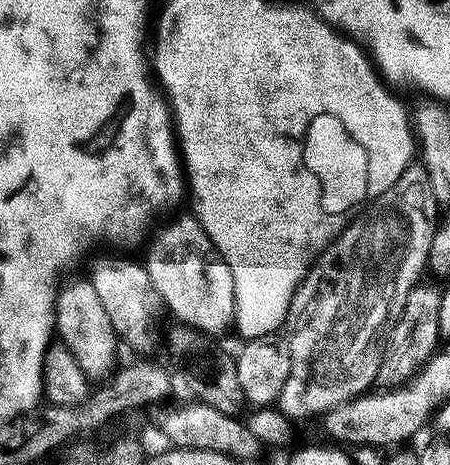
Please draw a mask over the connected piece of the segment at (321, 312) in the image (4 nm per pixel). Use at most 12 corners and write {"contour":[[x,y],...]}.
{"contour":[[408,166],[287,310],[295,421],[364,394],[433,230]]}

